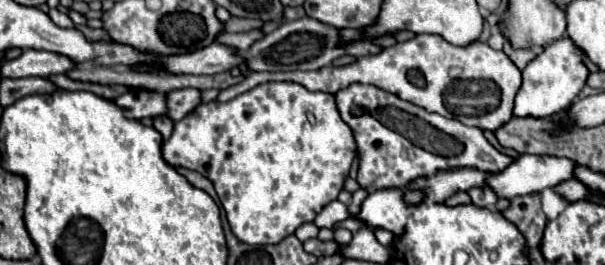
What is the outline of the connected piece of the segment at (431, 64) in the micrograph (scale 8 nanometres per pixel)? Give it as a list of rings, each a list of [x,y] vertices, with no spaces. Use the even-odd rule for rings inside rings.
[[[416,35],[406,43],[396,43],[380,51],[378,55],[360,57],[346,67],[322,67],[316,71],[288,71],[288,73],[250,73],[242,83],[220,91],[218,101],[230,101],[240,93],[268,81],[294,81],[308,91],[336,93],[352,83],[368,83],[388,93],[398,95],[430,113],[440,113],[448,119],[456,119],[464,125],[478,127],[482,131],[496,131],[512,119],[512,103],[520,89],[520,69],[510,61],[504,51],[494,51],[488,43],[470,43],[468,47],[452,47],[444,43],[440,35]],[[460,67],[460,77],[450,77],[450,69]]]

